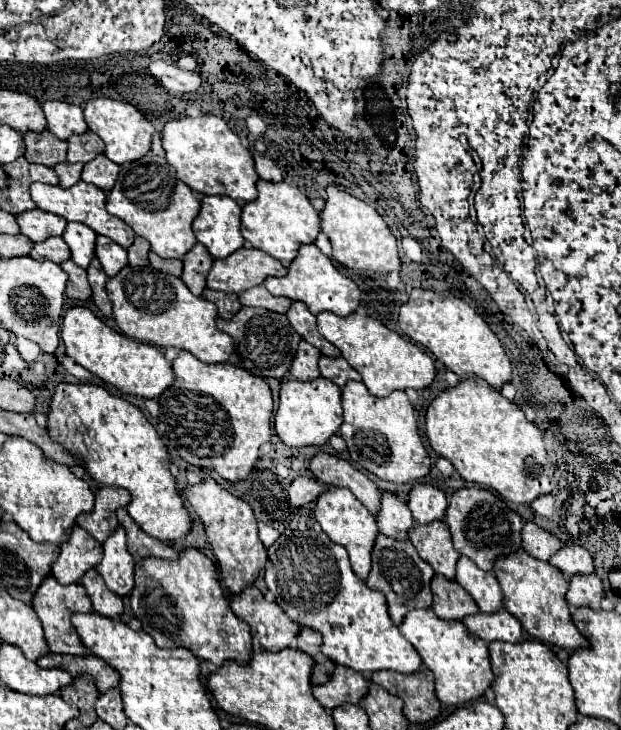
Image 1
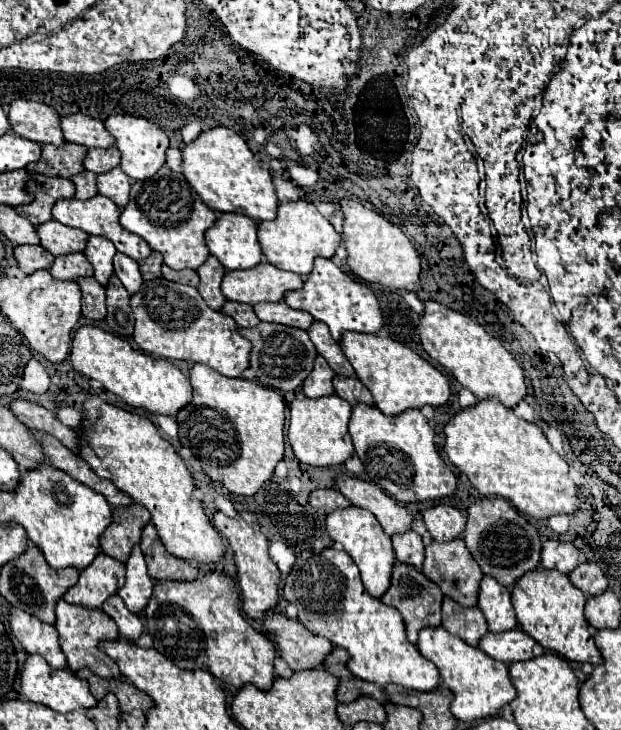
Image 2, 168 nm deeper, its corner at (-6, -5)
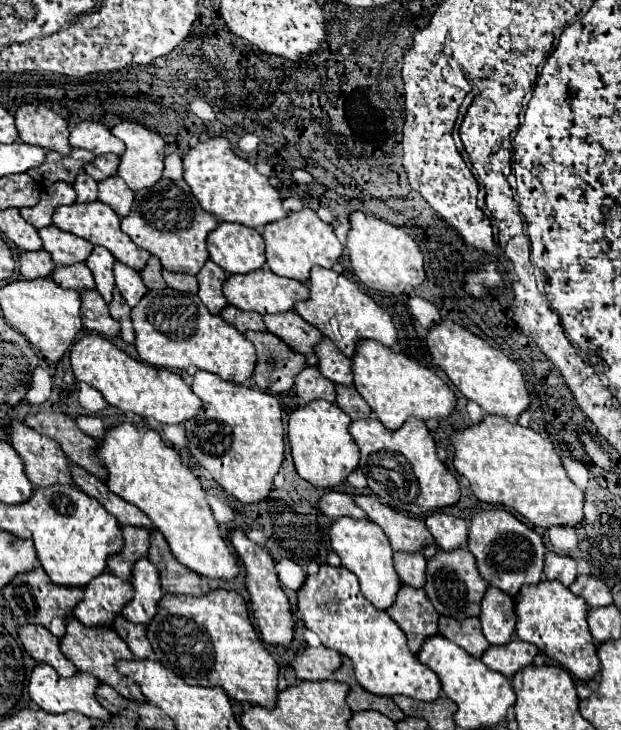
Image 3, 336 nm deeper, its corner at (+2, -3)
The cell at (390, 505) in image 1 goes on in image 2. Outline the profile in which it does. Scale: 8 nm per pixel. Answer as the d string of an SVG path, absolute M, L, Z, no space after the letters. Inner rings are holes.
M404 531L404 533L396 533L392 535L392 545L394 545L394 553L396 559L400 559L402 563L410 563L414 567L422 567L424 561L424 543L422 537L416 531Z

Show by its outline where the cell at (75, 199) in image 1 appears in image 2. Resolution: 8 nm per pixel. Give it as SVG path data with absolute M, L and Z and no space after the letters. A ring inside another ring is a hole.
M94 195L92 199L86 199L86 201L78 201L78 199L58 199L56 203L54 203L54 207L52 207L52 219L56 219L56 221L60 221L60 223L64 223L64 225L68 225L68 227L76 227L76 229L82 229L82 231L86 231L88 235L102 235L102 237L106 237L106 239L110 239L114 245L116 245L116 249L120 251L120 253L126 253L128 257L132 257L132 259L136 259L136 261L140 261L140 259L144 259L144 257L148 257L150 255L150 247L148 247L148 243L144 243L144 239L140 239L138 235L132 235L130 231L126 231L120 223L118 223L118 215L120 215L120 209L116 207L116 203L114 201L110 201L108 197L102 197L102 195Z

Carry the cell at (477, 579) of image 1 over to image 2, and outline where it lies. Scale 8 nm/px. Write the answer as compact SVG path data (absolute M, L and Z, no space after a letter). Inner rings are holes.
M484 575L478 591L478 607L482 609L490 631L508 631L516 627L516 615L510 601L510 589Z

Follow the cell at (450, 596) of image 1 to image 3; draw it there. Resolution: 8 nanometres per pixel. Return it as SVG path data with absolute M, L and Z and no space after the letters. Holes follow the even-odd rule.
M440 617L438 627L440 627L442 637L446 637L446 639L454 641L456 645L460 645L462 649L466 649L472 657L482 657L484 651L490 647L486 637L482 635L478 617L470 617L464 623L452 621L448 617Z

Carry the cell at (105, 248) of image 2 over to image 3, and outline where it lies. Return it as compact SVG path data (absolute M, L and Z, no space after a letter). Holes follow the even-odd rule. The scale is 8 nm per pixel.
M94 247L92 255L86 259L86 265L90 267L94 279L96 279L96 289L104 297L104 301L112 301L112 289L114 289L114 257L108 253L104 247Z

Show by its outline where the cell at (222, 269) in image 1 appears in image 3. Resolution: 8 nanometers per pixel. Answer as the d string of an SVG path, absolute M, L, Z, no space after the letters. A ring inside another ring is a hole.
M266 267L246 273L246 275L230 275L224 283L224 295L230 305L234 305L242 311L256 311L260 315L292 311L298 301L306 301L310 297L308 287L304 283L298 283L294 279L282 279L280 275L274 275Z

